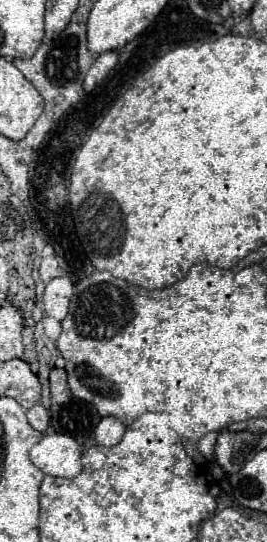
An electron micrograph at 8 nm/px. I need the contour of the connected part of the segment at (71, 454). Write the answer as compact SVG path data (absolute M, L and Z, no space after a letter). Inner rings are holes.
M46 433L30 451L30 461L46 475L76 477L82 469L80 451L70 435Z

